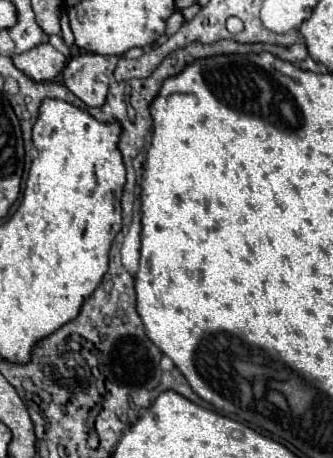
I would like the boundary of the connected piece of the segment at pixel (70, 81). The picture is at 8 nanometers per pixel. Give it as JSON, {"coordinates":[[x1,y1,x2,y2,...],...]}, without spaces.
{"coordinates":[[85,53,73,57,63,71,63,83,85,105,101,107,107,97,115,63,117,63,115,55]]}

